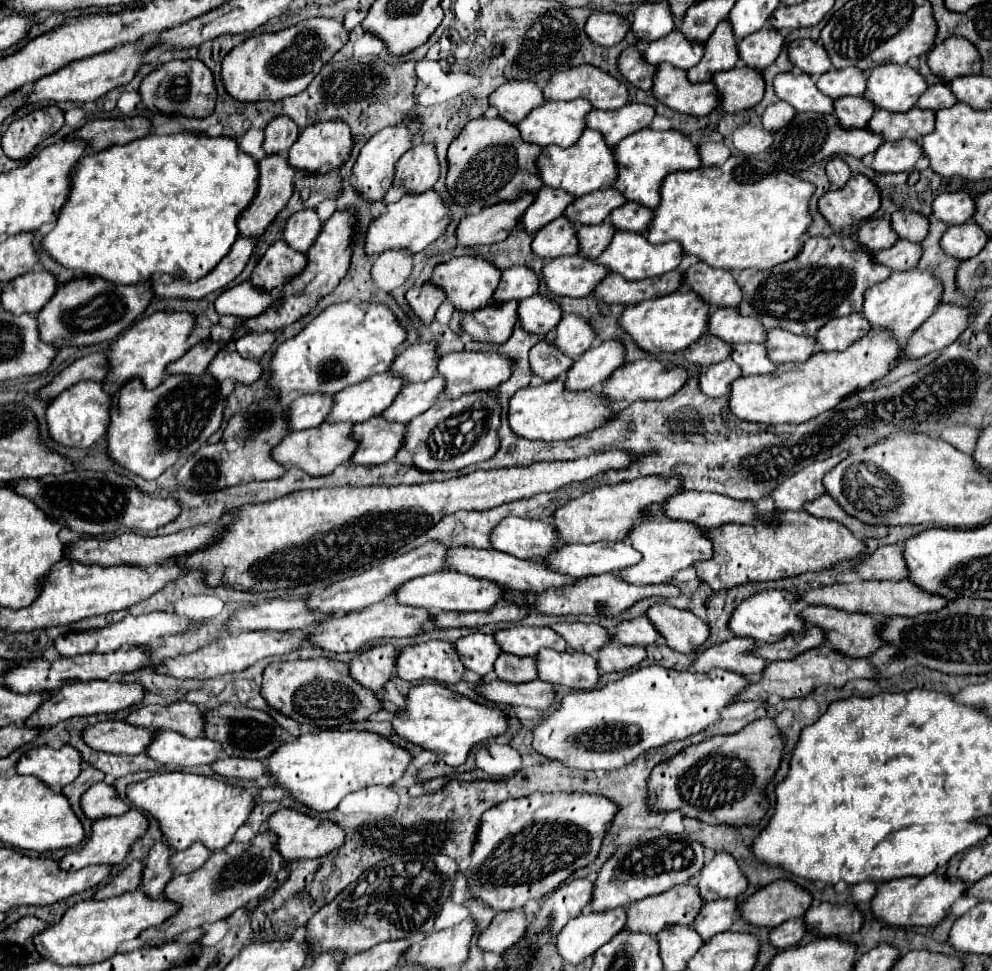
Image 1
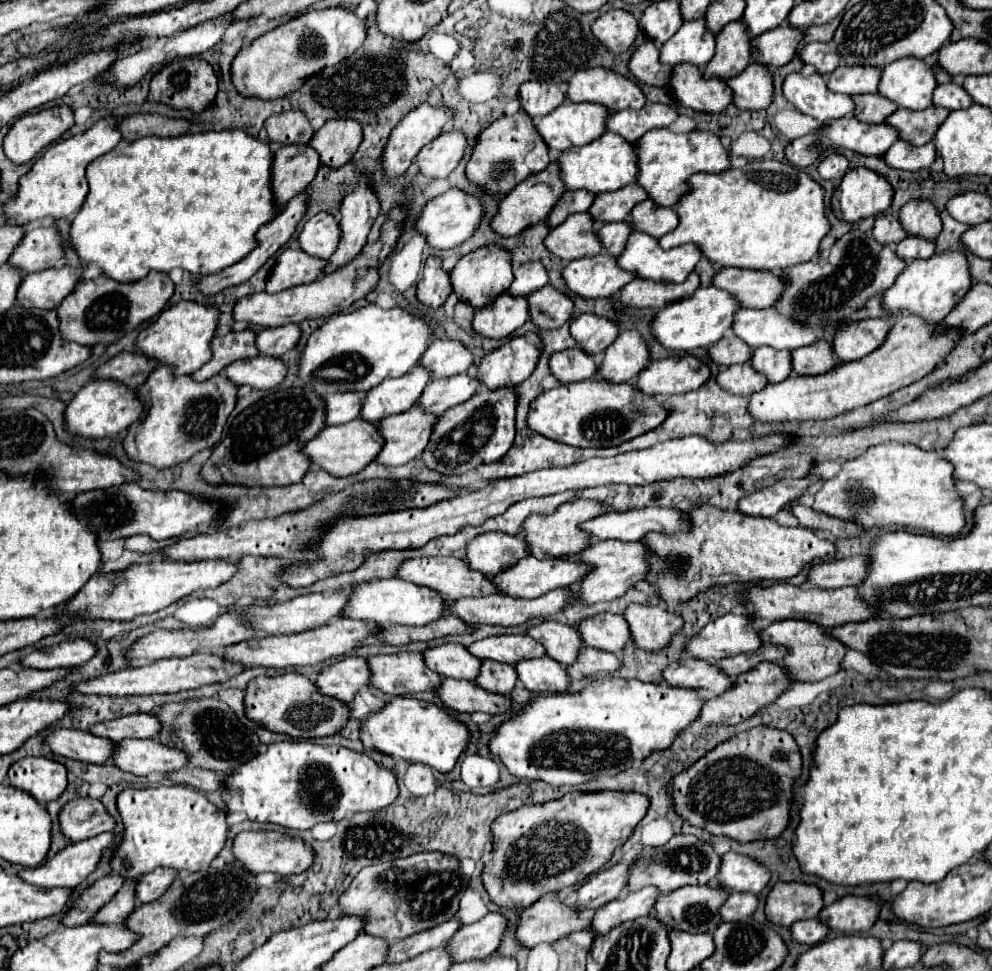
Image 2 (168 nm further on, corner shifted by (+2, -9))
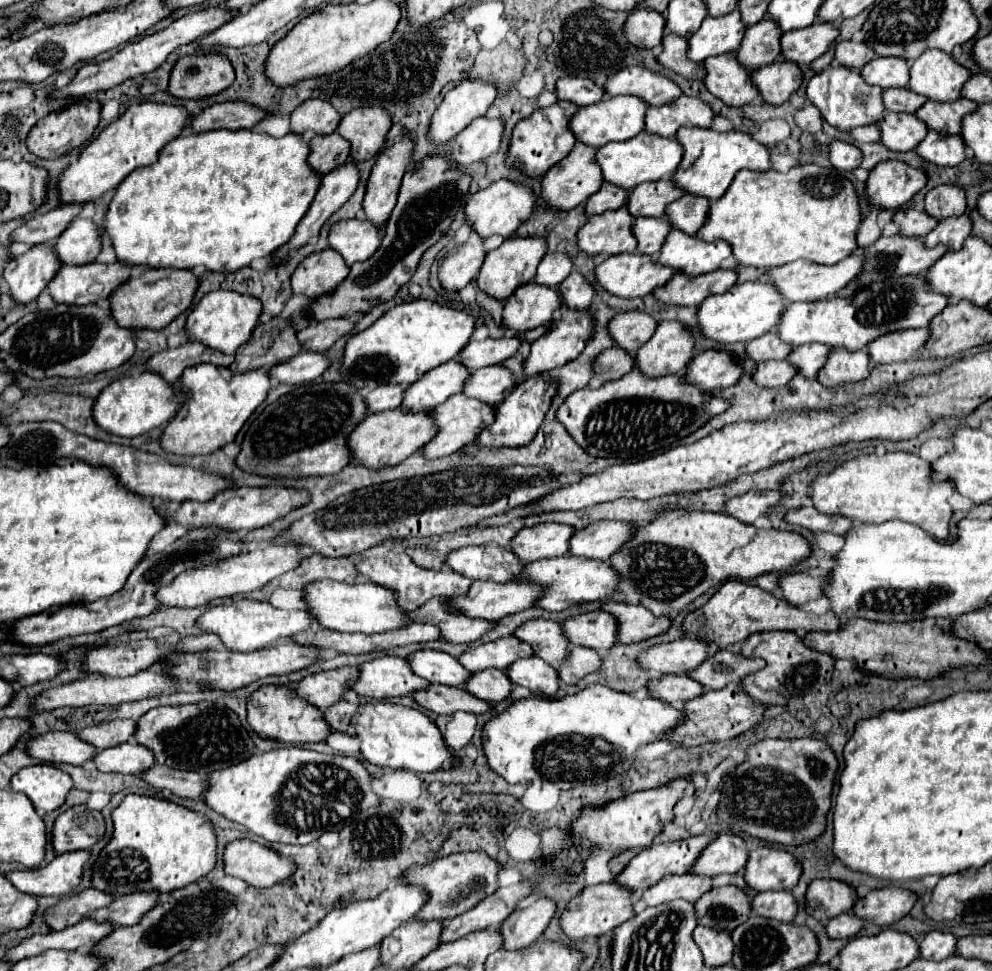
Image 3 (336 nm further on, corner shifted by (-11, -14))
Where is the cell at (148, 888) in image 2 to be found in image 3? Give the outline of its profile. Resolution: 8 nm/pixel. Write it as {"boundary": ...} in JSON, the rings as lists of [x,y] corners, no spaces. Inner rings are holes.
{"boundary":[[[137,891],[131,895],[123,895],[117,897],[109,907],[103,907],[95,913],[91,913],[89,917],[97,919],[97,921],[111,921],[115,927],[121,925],[135,925],[139,923],[139,919],[143,915],[147,915],[147,911],[151,911],[155,907],[159,899],[159,891]]]}

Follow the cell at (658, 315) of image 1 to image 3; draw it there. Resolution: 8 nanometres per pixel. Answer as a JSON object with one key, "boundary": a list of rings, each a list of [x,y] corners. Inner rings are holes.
{"boundary":[[[753,281],[743,285],[733,285],[729,291],[721,295],[707,297],[697,309],[699,331],[703,337],[717,343],[747,343],[767,331],[771,331],[779,323],[779,315],[785,307],[785,299],[777,293],[771,283]]]}

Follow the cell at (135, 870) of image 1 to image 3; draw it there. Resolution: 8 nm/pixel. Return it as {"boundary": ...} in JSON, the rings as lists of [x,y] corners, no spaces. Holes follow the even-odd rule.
{"boundary":[[[85,889],[77,895],[73,895],[67,901],[61,901],[57,907],[49,909],[45,913],[45,921],[53,931],[67,929],[79,921],[83,921],[91,911],[97,911],[101,907],[107,907],[115,897],[107,895],[99,889]]]}

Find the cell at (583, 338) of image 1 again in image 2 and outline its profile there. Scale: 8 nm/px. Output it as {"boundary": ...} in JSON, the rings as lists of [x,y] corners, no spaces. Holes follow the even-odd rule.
{"boundary":[[[580,314],[572,320],[570,332],[582,350],[592,356],[600,356],[618,338],[620,328],[610,318],[596,314]]]}

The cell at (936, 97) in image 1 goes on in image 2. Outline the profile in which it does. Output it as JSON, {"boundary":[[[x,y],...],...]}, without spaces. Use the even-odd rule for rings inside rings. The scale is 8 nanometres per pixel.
{"boundary":[[[948,82],[948,84],[940,84],[934,90],[934,104],[944,106],[948,110],[960,110],[972,106],[972,98],[960,84]]]}

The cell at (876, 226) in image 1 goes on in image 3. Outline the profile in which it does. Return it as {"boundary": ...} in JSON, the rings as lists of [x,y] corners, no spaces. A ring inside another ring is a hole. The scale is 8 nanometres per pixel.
{"boundary":[[[899,209],[893,215],[893,221],[899,225],[901,235],[917,237],[917,239],[923,239],[937,225],[937,221],[933,217],[929,217],[923,211],[917,211],[917,209]]]}

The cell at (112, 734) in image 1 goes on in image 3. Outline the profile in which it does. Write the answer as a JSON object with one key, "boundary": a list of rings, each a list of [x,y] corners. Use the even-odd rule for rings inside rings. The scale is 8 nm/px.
{"boundary":[[[47,733],[35,737],[27,745],[27,753],[45,763],[69,763],[83,765],[97,755],[97,749],[91,743],[79,739],[75,733]]]}

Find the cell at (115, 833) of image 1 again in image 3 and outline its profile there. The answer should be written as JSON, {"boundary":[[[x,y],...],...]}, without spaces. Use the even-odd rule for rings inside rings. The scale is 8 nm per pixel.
{"boundary":[[[89,851],[63,853],[45,867],[7,873],[7,879],[29,895],[69,895],[79,887],[89,857]]]}

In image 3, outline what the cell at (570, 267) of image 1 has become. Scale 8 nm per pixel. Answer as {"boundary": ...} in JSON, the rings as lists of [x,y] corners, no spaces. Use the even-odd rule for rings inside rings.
{"boundary":[[[639,253],[611,255],[607,261],[595,267],[597,283],[611,295],[623,299],[635,299],[649,295],[655,287],[661,287],[675,275],[675,269],[657,267],[653,257]]]}

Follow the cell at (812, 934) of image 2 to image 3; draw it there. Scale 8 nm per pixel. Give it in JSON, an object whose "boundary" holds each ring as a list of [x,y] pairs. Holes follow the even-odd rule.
{"boundary":[[[841,913],[839,917],[833,917],[825,925],[825,931],[829,939],[851,939],[861,931],[861,927],[863,927],[863,921],[857,919],[853,913]]]}

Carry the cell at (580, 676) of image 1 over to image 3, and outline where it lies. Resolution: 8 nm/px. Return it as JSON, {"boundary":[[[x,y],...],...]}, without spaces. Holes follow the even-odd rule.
{"boundary":[[[539,657],[519,659],[517,663],[511,665],[507,675],[515,685],[527,687],[535,695],[553,697],[559,691],[559,673],[557,673],[557,669],[553,669],[549,663],[545,663]]]}

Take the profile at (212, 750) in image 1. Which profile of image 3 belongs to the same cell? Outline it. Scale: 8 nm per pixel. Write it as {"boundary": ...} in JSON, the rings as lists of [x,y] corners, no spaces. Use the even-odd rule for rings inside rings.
{"boundary":[[[123,743],[119,747],[103,749],[95,755],[93,763],[99,771],[113,771],[125,775],[139,775],[145,773],[155,765],[155,757],[147,747],[139,747],[139,743]]]}

